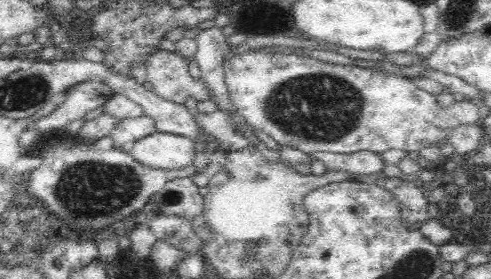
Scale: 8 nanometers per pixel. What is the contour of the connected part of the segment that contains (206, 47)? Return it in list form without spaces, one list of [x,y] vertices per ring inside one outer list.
[[[215,26],[209,29],[197,30],[196,38],[198,50],[196,57],[200,75],[200,81],[209,91],[209,100],[215,103],[216,110],[225,114],[225,120],[237,134],[251,141],[251,138],[259,144],[260,140],[253,131],[253,127],[247,119],[235,109],[235,103],[231,101],[225,83],[223,55],[229,50],[226,43],[227,36]]]

